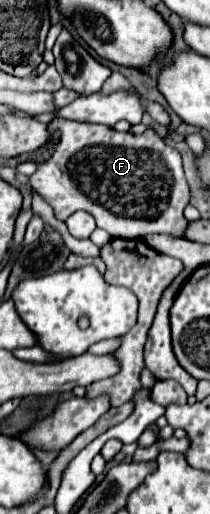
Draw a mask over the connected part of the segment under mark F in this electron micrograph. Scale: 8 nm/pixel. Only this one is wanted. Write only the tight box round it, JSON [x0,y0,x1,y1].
[17,118,189,238]

